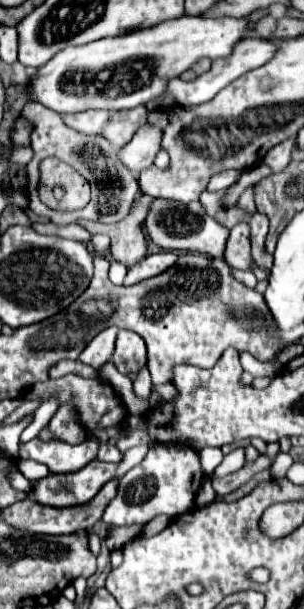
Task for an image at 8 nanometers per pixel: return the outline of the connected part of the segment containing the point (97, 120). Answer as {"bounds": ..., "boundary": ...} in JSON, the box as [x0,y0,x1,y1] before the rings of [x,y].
{"bounds":[63,110,111,134],"boundary":[[[87,110],[87,112],[63,116],[67,126],[71,126],[73,130],[83,132],[83,134],[101,134],[105,124],[109,122],[109,118],[111,118],[109,110]]]}

